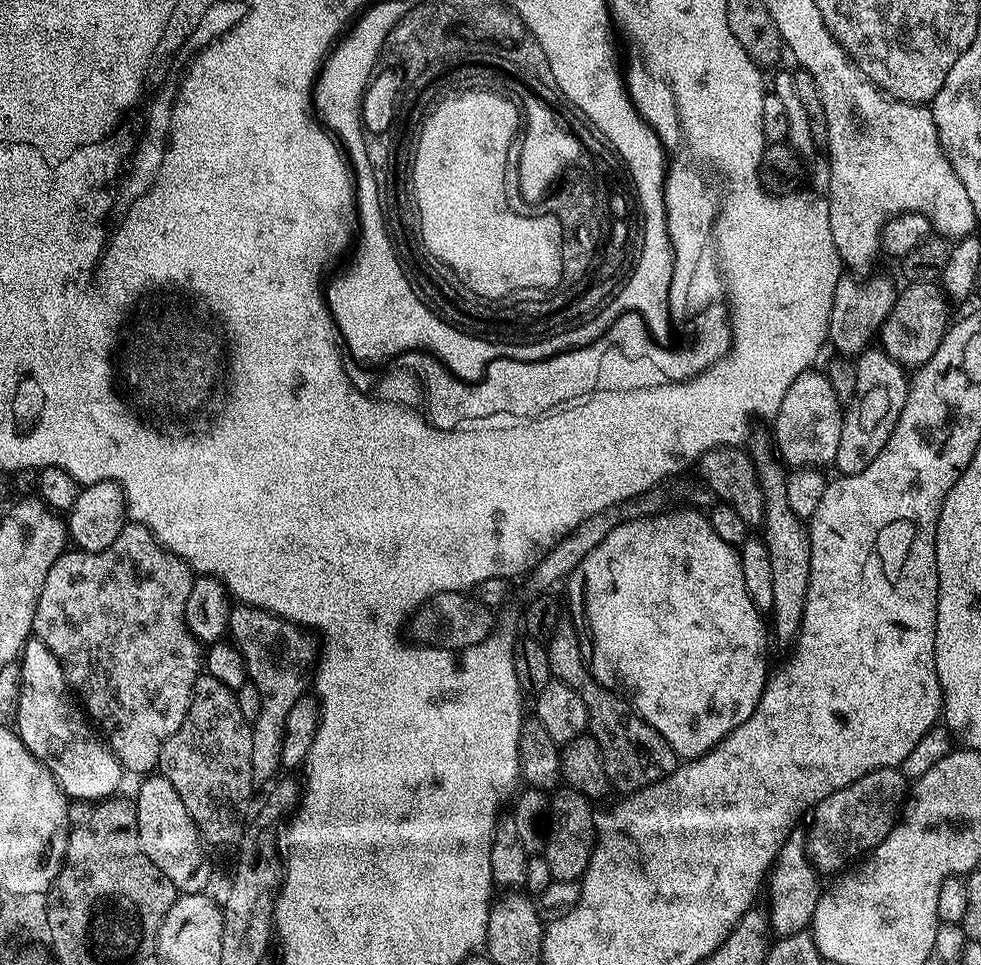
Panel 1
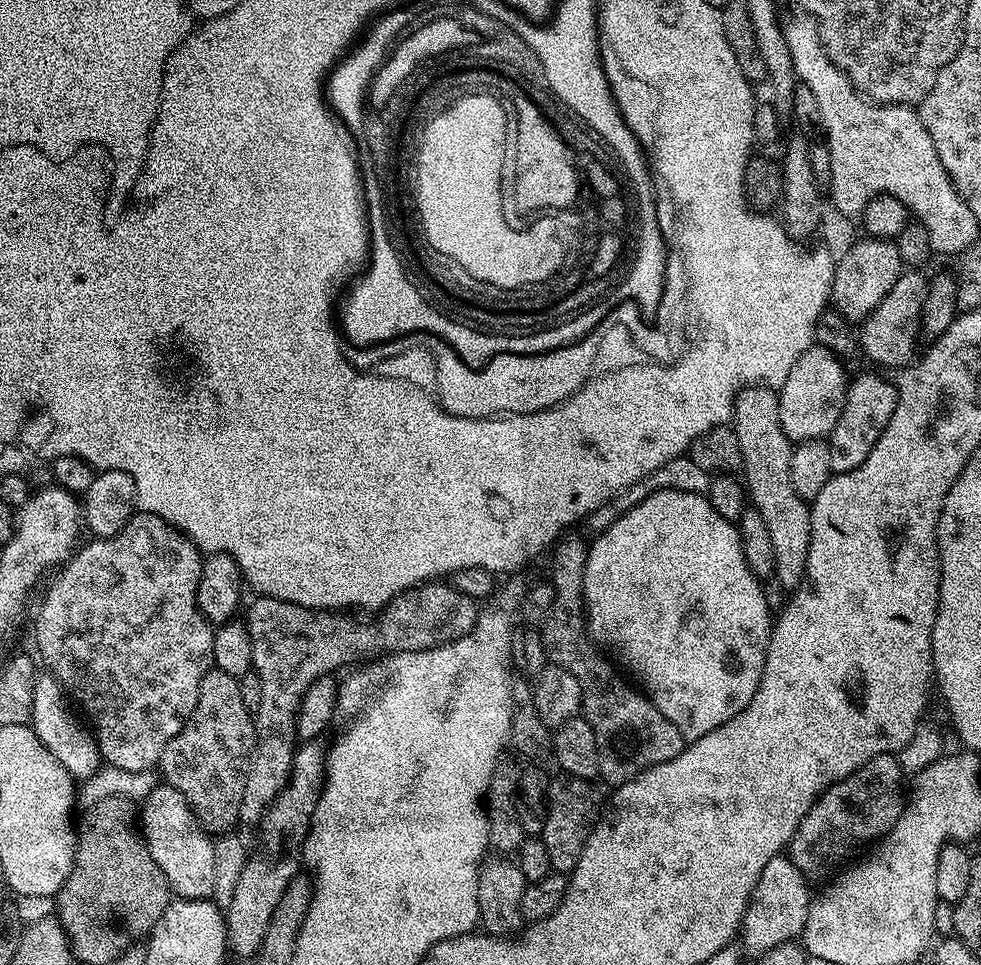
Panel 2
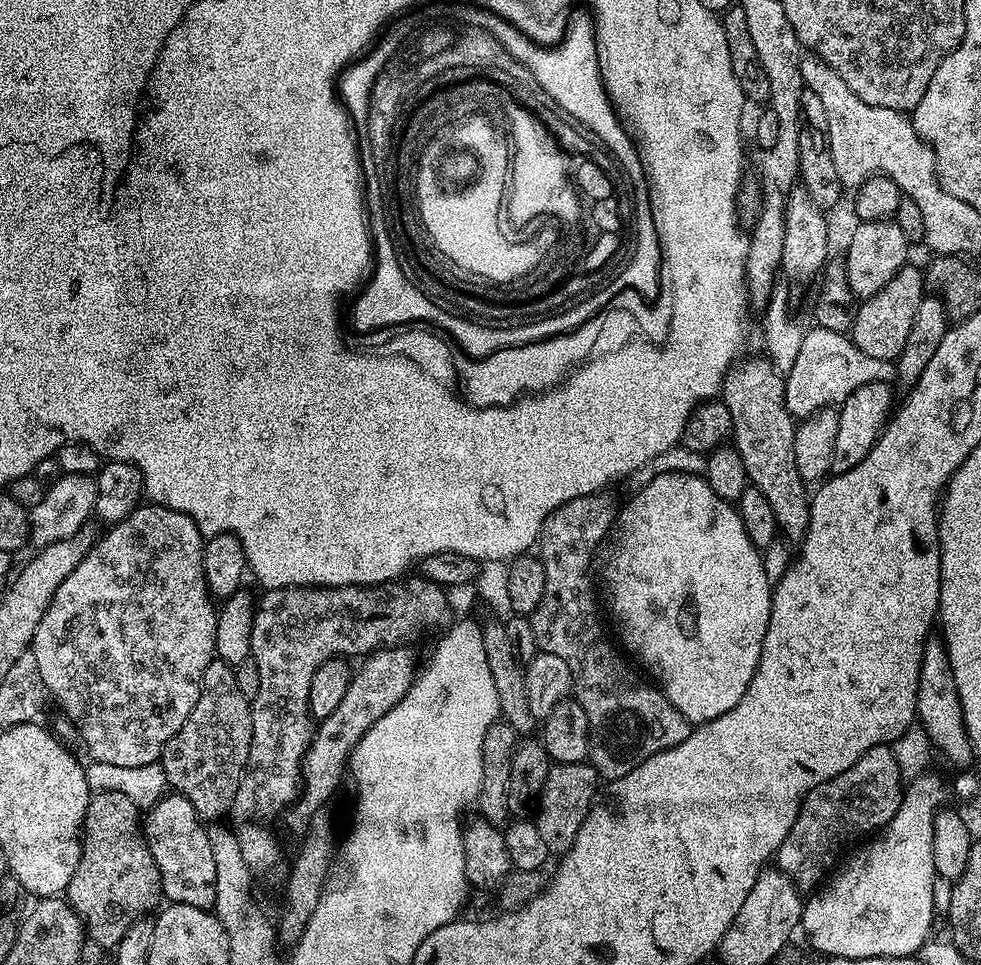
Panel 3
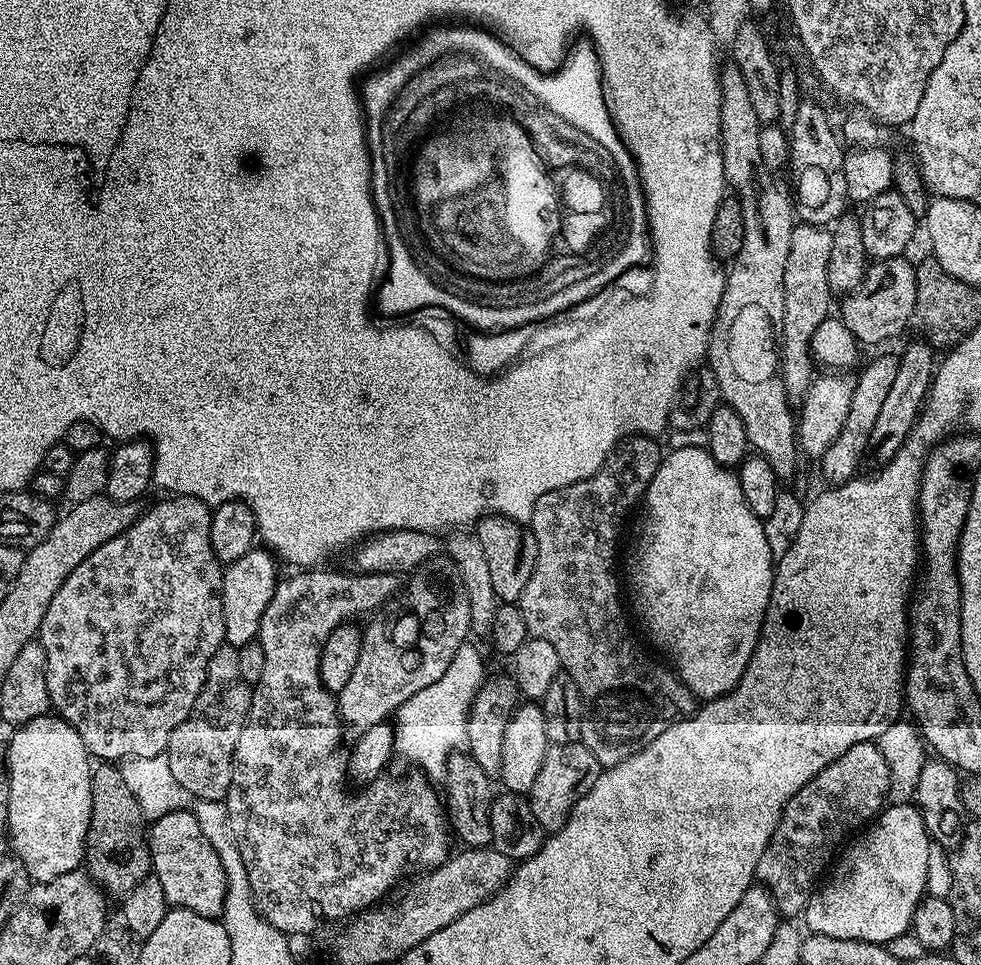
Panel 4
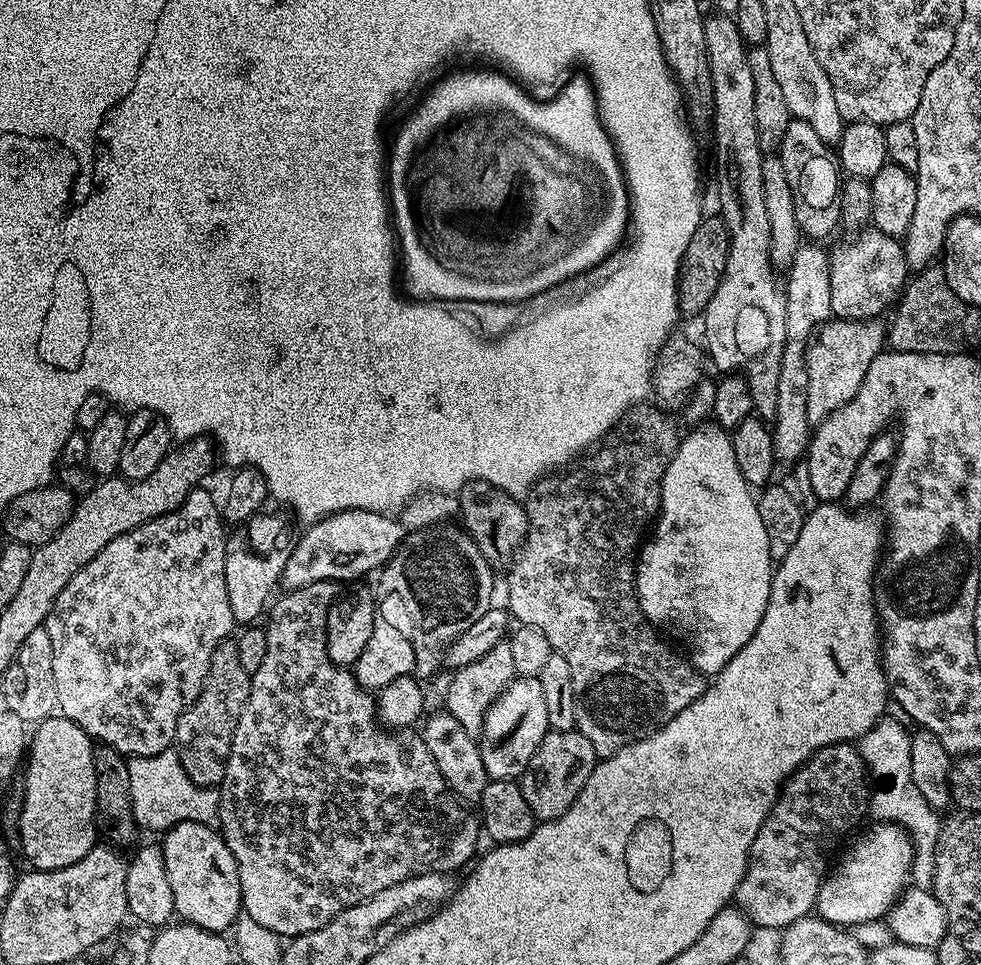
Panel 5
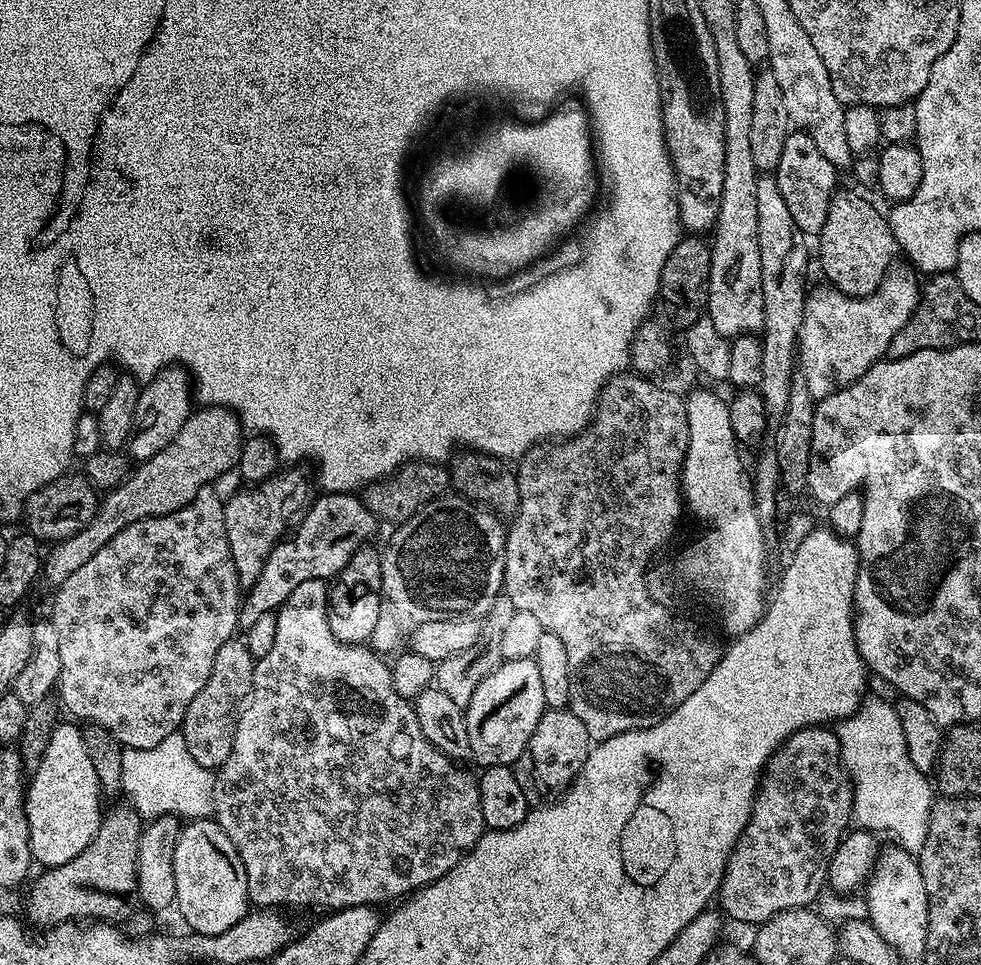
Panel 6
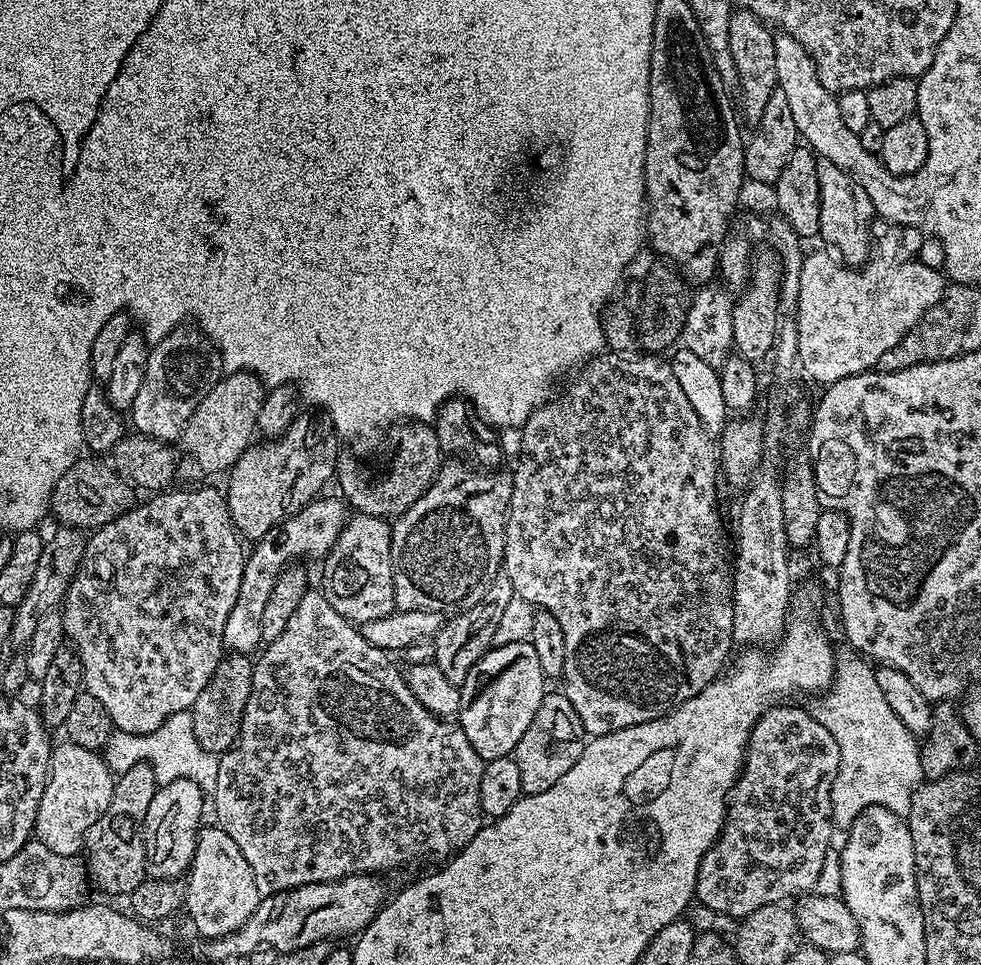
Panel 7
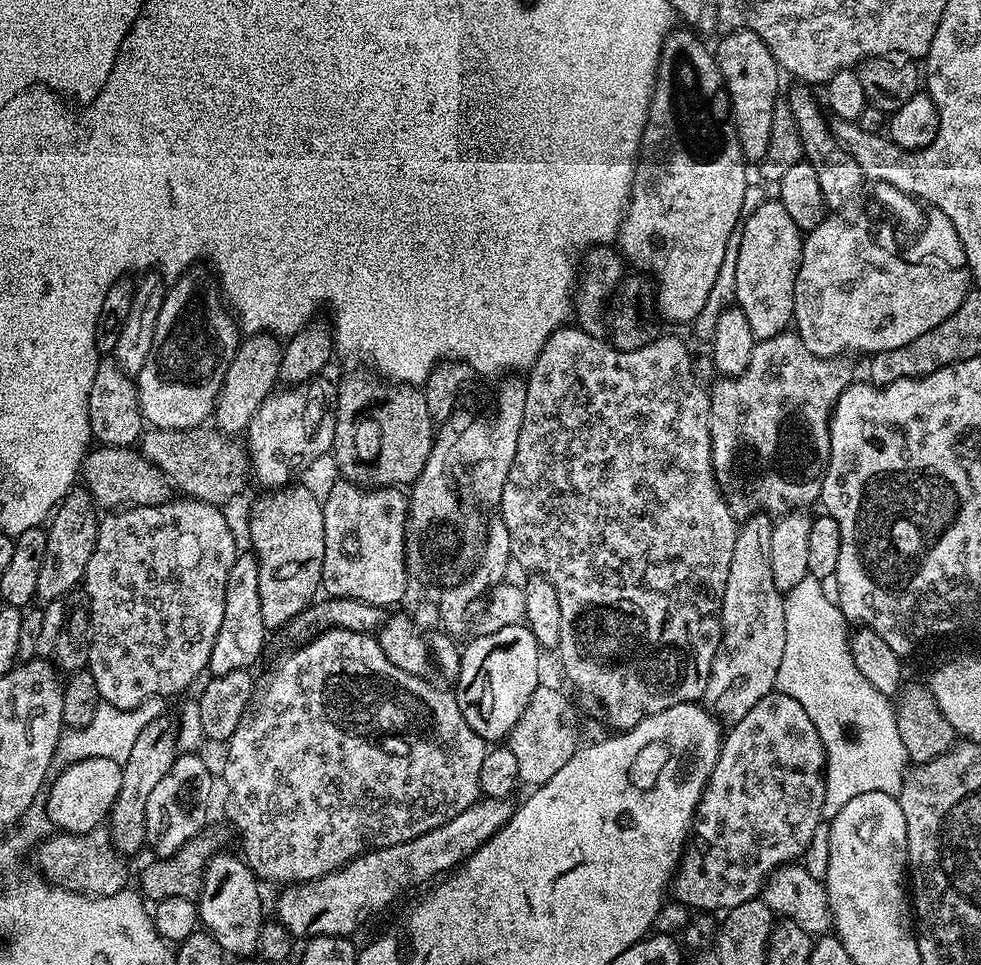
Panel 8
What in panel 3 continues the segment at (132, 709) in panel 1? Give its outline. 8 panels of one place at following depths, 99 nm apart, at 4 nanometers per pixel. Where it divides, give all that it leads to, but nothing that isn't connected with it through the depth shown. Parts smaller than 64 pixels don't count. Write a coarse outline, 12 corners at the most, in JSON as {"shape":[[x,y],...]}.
{"shape":[[151,502],[31,651],[91,759],[159,761],[216,656],[205,537]]}

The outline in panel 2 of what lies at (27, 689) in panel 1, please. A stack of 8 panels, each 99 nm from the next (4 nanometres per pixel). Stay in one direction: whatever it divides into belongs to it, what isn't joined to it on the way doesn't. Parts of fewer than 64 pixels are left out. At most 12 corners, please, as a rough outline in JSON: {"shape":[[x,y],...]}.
{"shape":[[37,675],[30,727],[83,782],[101,768],[95,735],[68,712],[54,677]]}

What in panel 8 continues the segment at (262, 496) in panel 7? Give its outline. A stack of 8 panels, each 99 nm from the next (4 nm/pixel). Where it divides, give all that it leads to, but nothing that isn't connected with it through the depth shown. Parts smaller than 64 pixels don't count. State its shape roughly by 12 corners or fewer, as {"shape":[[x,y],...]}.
{"shape":[[338,388],[272,391],[246,447],[261,489],[331,449]]}

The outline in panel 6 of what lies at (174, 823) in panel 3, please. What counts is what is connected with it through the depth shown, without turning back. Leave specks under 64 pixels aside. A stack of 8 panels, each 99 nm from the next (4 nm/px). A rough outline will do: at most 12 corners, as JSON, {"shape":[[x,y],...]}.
{"shape":[[215,819],[174,846],[175,907],[193,933],[250,911],[246,870]]}

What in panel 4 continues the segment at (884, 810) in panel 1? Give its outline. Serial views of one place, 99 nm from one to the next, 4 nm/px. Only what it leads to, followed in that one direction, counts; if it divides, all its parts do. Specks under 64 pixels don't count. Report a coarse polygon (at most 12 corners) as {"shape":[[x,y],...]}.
{"shape":[[876,742],[800,785],[756,871],[799,917],[891,790]]}

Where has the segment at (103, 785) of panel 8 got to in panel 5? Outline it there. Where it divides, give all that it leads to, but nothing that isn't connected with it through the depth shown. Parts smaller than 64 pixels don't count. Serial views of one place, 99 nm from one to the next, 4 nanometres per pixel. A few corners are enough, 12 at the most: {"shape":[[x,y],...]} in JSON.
{"shape":[[59,714],[26,752],[19,847],[33,869],[98,840],[94,741]]}

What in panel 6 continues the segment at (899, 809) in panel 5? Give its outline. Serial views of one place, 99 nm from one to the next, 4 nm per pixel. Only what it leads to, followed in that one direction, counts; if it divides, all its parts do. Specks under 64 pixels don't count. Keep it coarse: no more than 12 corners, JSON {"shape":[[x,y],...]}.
{"shape":[[895,707],[839,721],[853,821],[919,854],[934,788]]}

